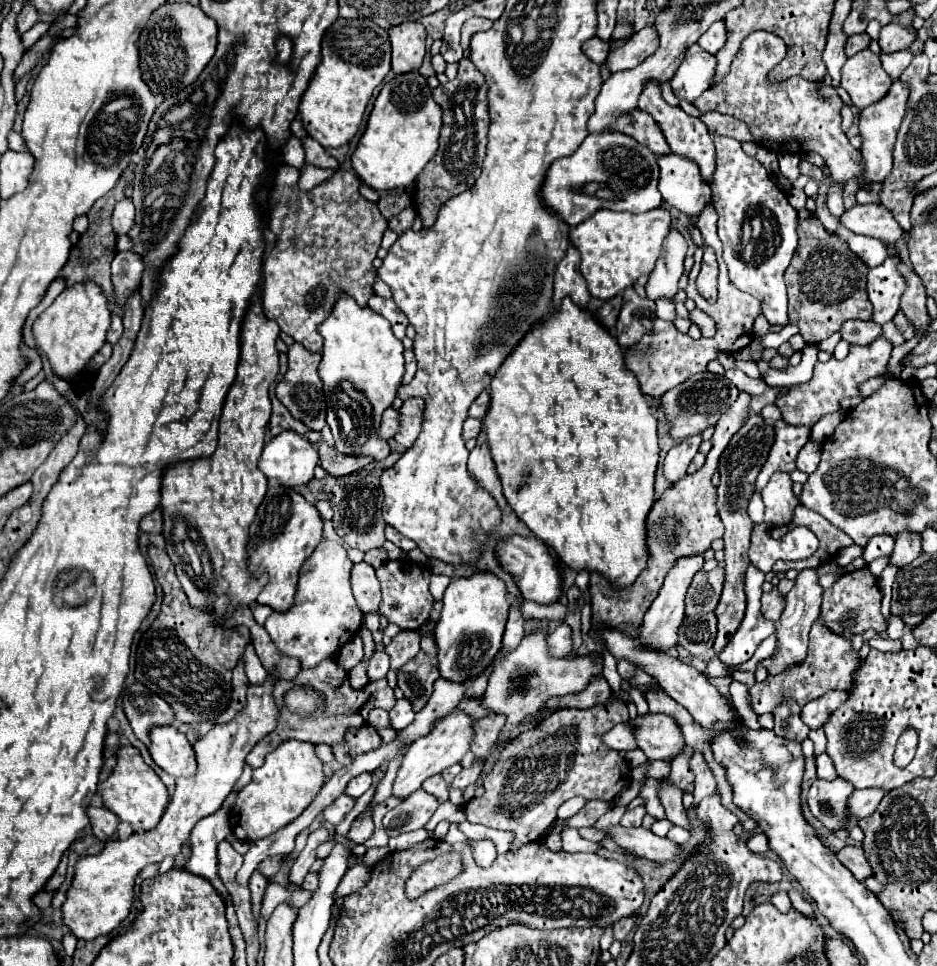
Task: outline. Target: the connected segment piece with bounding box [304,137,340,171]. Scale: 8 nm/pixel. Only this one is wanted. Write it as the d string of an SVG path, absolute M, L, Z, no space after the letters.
M312 137L304 139L304 151L306 151L306 163L320 167L320 169L338 169L338 161L334 157L330 157L322 145L318 145L318 141L314 141Z

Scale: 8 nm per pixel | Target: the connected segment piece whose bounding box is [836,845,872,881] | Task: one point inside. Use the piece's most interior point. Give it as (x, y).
(852, 858)

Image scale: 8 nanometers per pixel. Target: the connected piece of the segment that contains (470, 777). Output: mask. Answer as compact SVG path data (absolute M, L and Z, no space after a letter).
M476 759L476 763L474 763L472 767L464 769L464 771L462 771L454 781L452 781L452 787L456 787L456 789L466 789L470 783L474 783L474 781L478 779L480 771L482 771L484 761L486 761L486 759Z

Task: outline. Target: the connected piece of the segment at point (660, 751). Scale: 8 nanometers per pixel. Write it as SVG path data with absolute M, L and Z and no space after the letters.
M644 715L634 721L638 747L648 759L674 759L684 749L684 737L674 719L666 715Z

